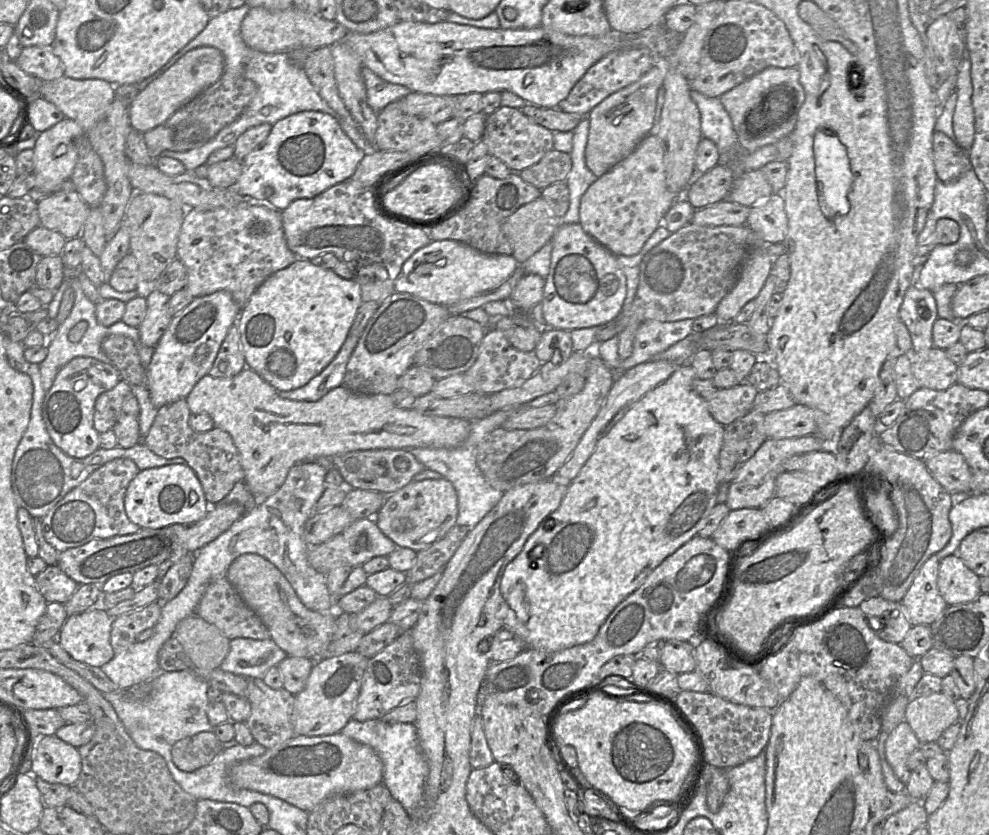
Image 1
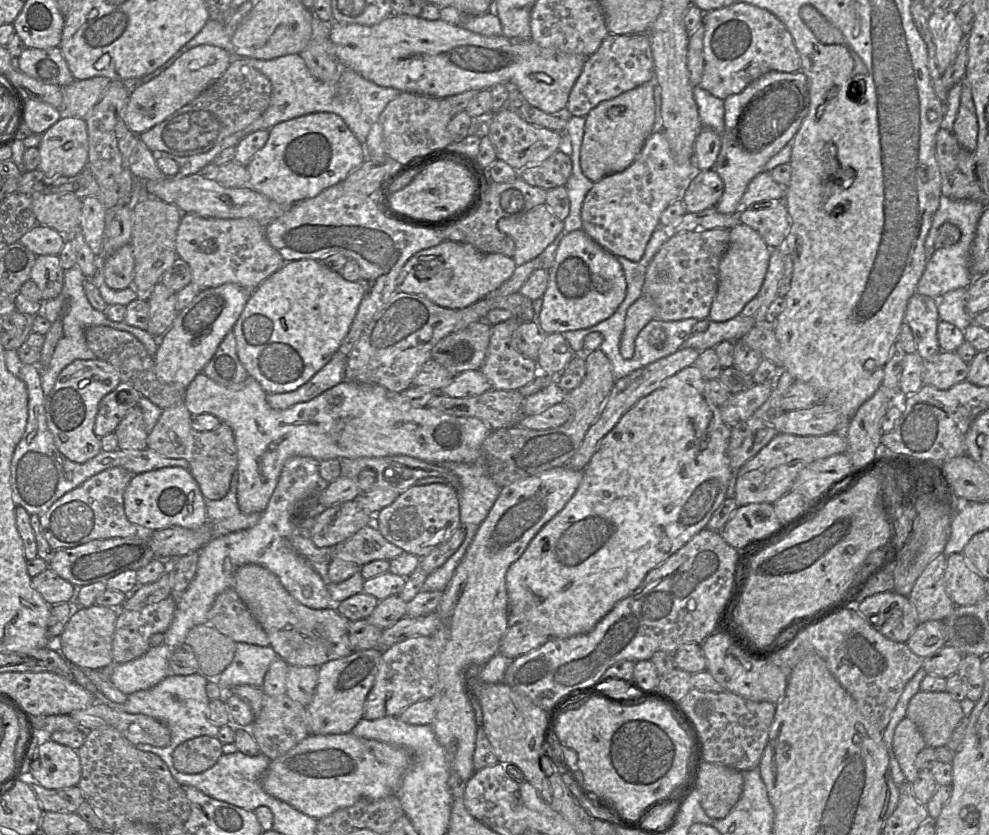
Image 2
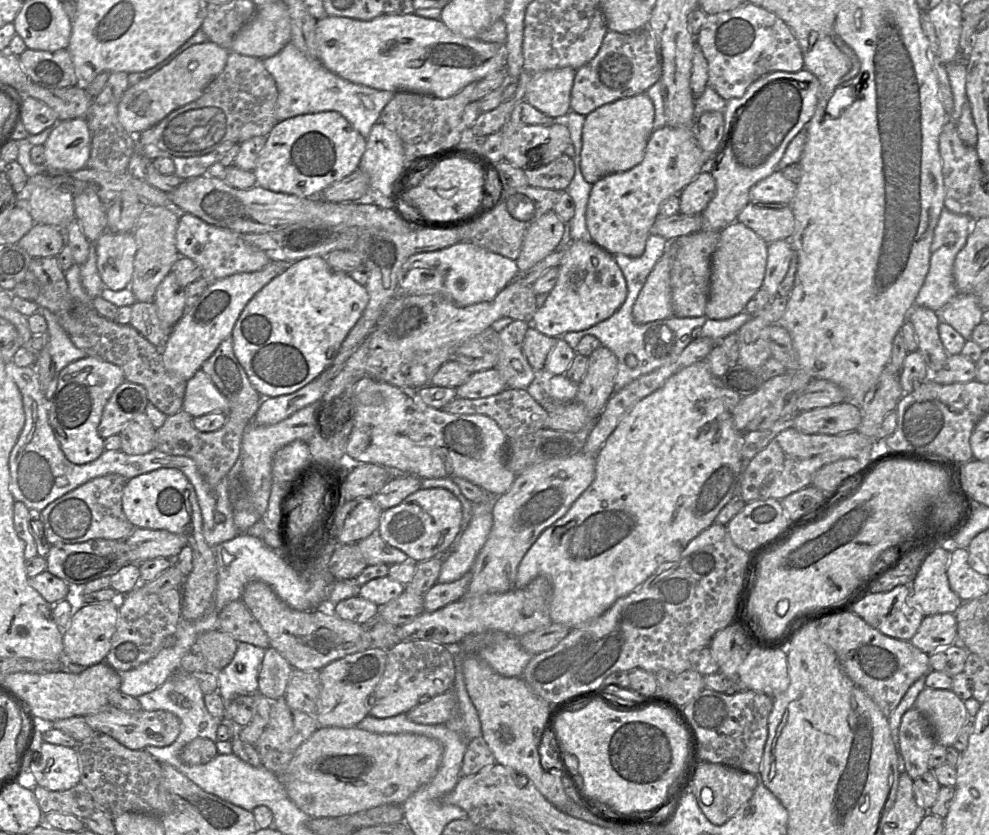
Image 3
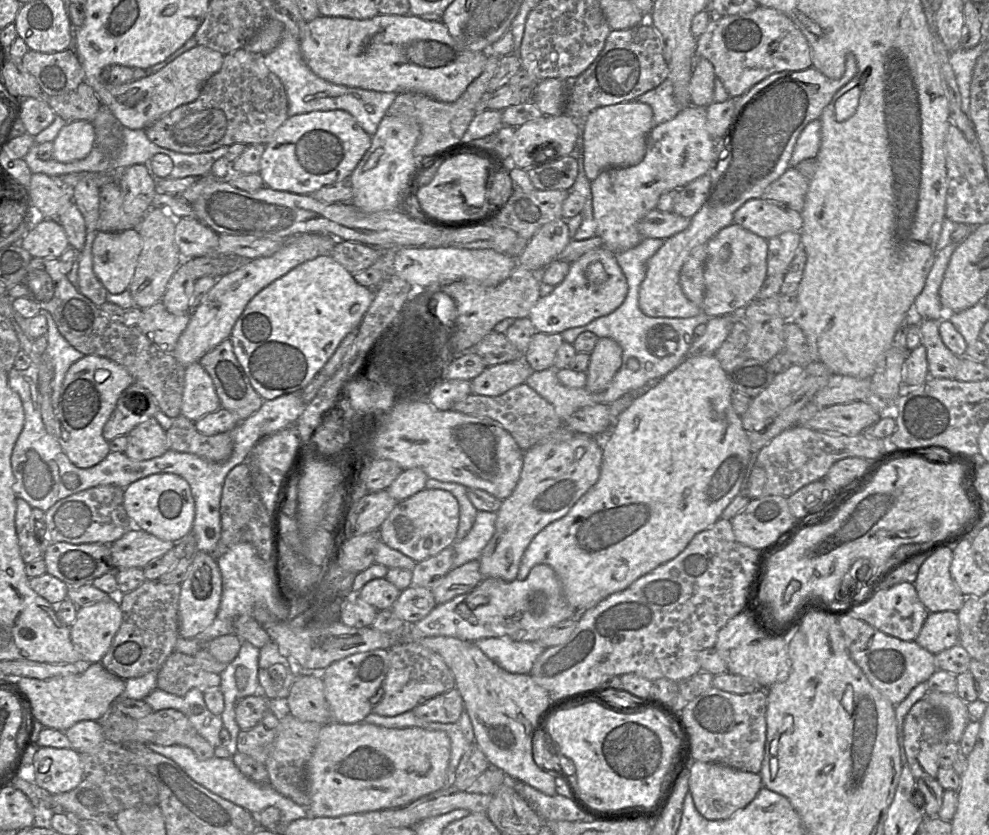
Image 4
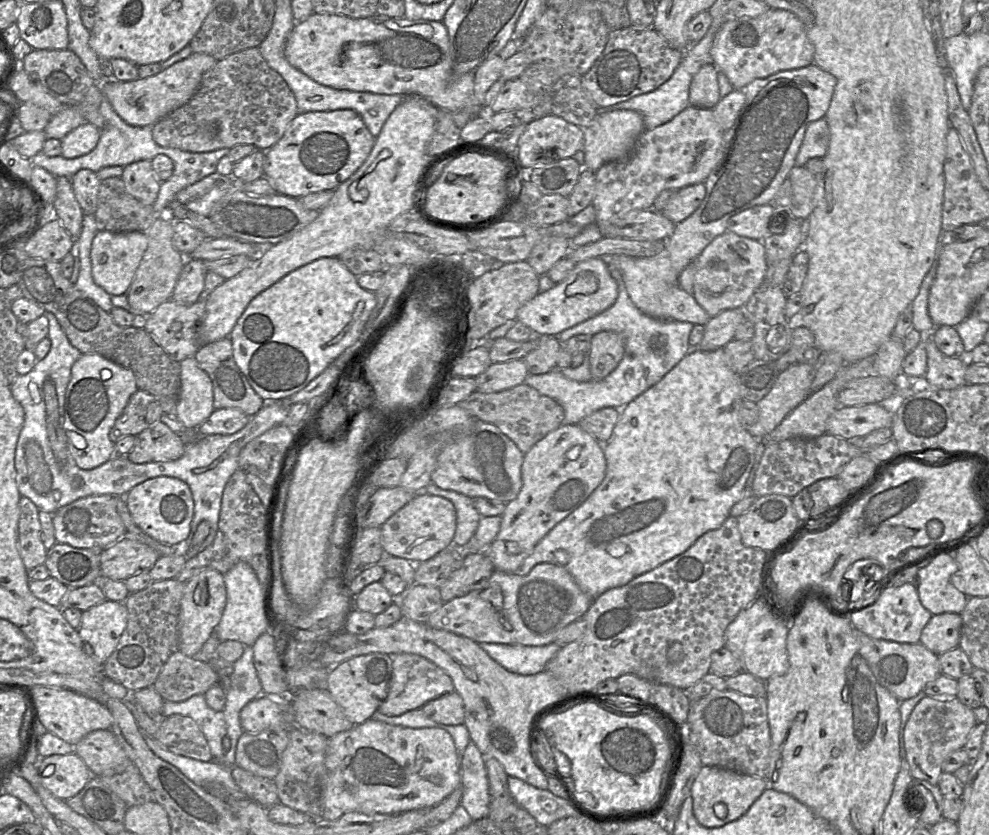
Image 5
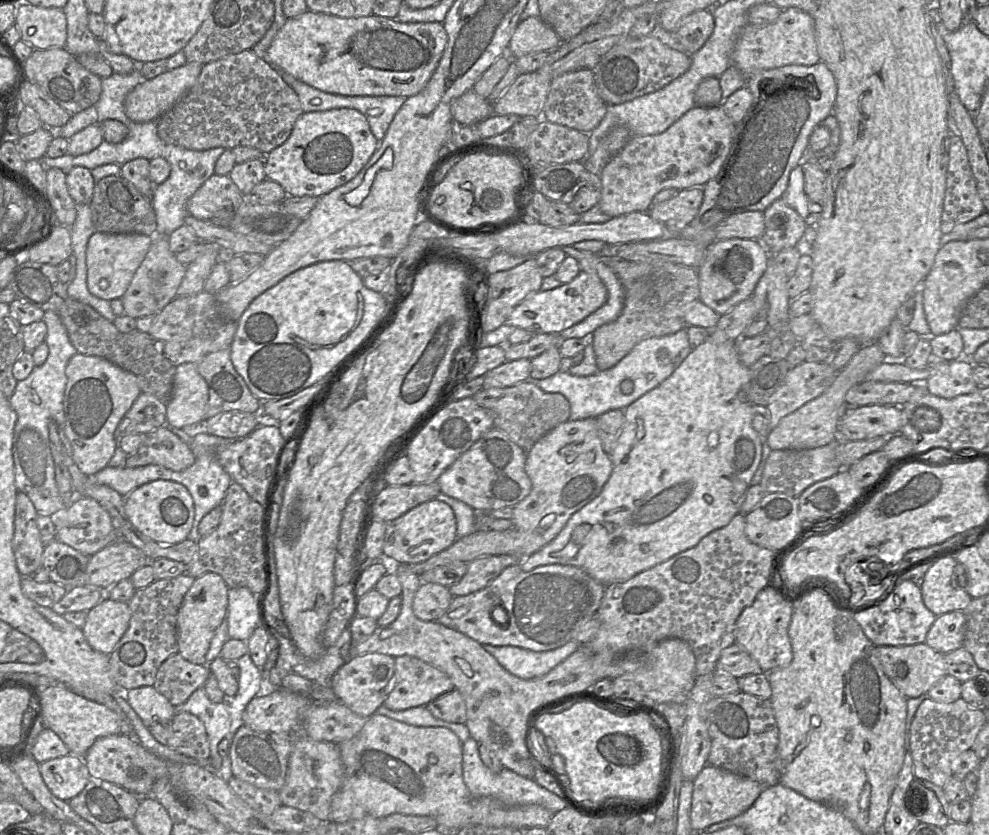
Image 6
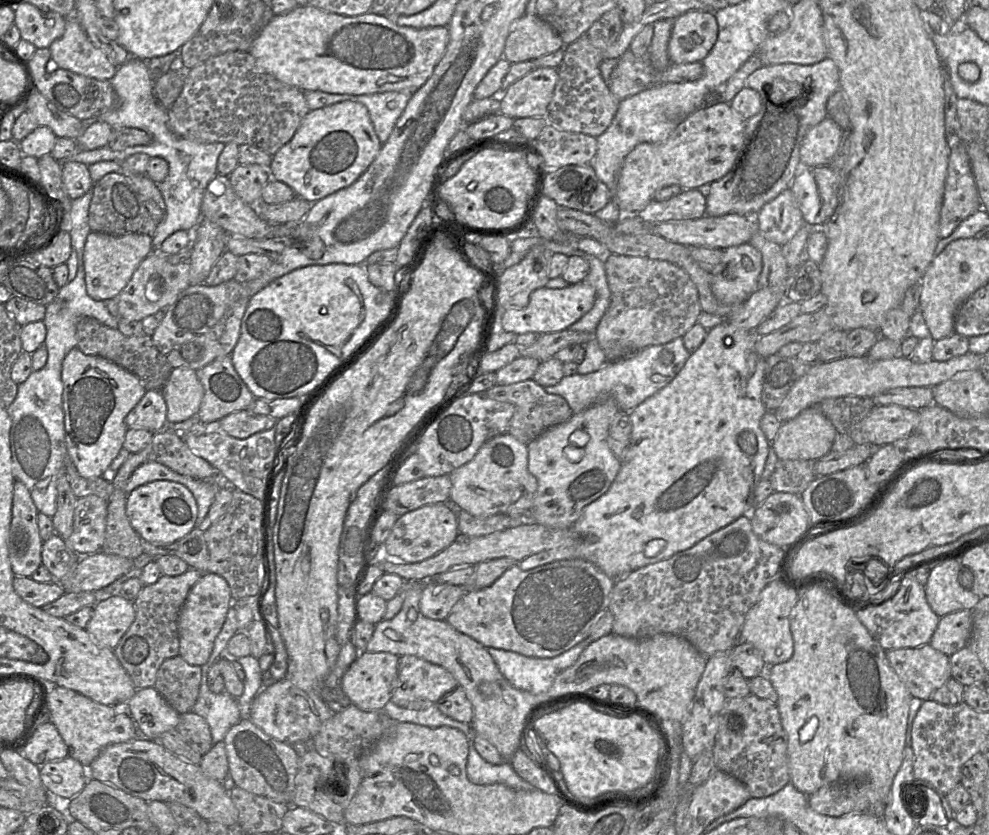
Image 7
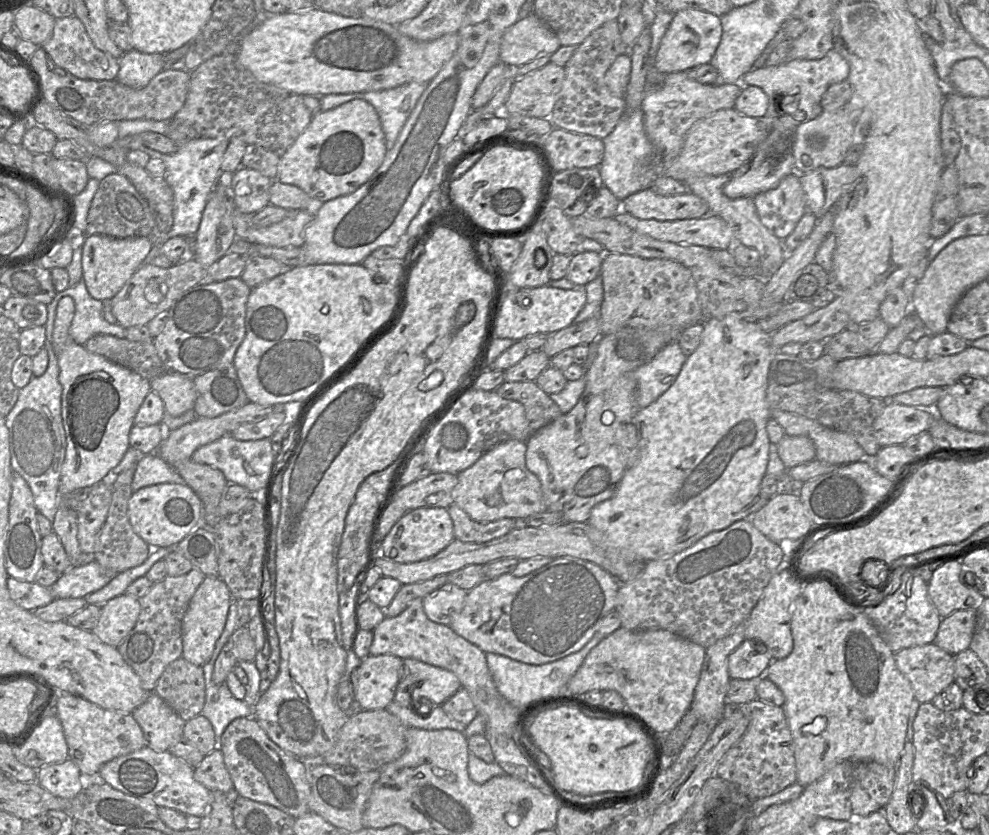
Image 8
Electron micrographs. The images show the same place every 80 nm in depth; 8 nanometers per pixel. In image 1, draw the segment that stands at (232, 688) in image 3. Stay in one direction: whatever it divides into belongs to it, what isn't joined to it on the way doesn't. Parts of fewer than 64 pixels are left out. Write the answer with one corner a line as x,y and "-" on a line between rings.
236,638
230,640
229,652
219,668
246,679
263,679
270,667
277,666
287,656
270,638

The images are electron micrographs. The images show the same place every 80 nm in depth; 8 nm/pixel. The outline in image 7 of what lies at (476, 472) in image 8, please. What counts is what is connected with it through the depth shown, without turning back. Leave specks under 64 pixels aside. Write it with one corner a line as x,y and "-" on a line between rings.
508,433
497,435
486,441
472,460
450,473
450,500
475,517
530,511
538,482
527,465
527,445

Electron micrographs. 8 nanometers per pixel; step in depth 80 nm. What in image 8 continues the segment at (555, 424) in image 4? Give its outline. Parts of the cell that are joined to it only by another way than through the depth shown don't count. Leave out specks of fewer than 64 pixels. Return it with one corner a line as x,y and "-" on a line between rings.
536,381
504,382
495,391
502,398
518,401
524,406
531,434
563,414

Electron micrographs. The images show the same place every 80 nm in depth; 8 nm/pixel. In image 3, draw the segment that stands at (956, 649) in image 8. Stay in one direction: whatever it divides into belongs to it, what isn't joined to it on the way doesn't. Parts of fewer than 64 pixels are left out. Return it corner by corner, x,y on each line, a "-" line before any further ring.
953,613
925,616
910,642
928,655
951,646
958,639
957,620

